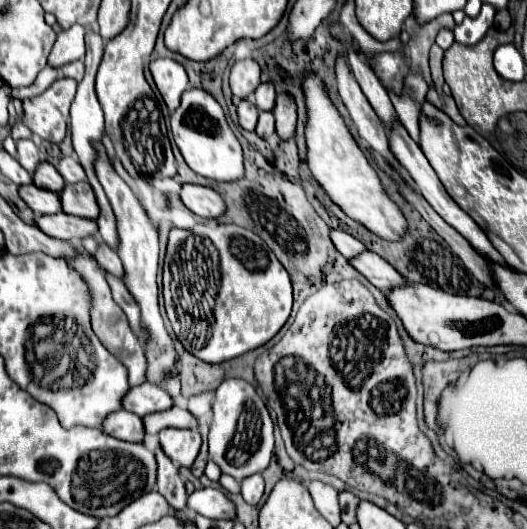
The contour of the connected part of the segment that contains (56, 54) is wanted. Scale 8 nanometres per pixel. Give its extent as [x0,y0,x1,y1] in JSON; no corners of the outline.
[48,24,86,68]

